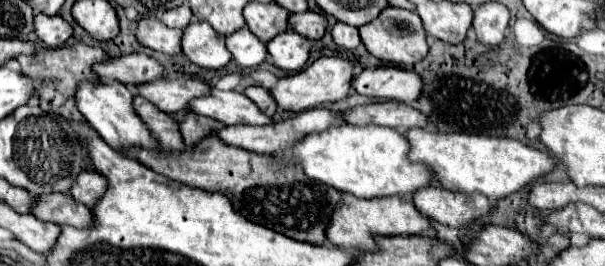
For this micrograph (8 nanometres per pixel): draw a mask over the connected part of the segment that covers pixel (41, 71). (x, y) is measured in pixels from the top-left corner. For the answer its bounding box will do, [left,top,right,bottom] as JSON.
[16,42,106,120]

